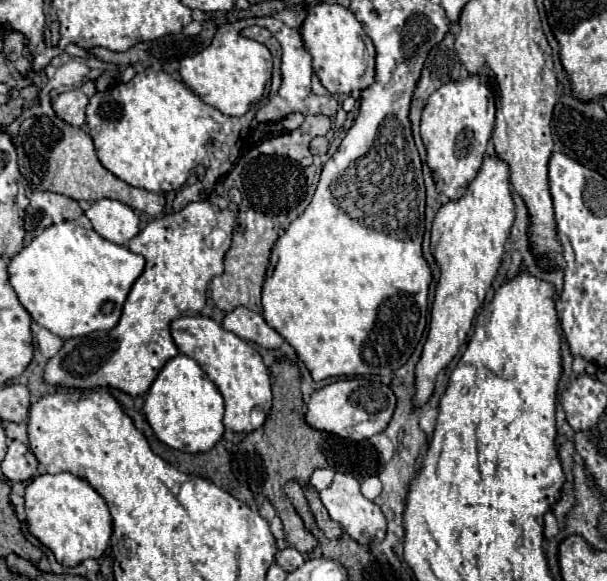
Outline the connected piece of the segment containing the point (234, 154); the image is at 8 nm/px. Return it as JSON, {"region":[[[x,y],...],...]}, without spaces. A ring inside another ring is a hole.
{"region":[[[151,68],[135,74],[135,78],[127,84],[115,84],[105,92],[97,92],[87,106],[87,128],[95,142],[97,156],[101,164],[119,180],[143,188],[143,190],[155,190],[155,192],[169,192],[179,190],[189,176],[189,170],[197,164],[203,164],[209,168],[211,176],[225,176],[235,160],[239,158],[237,140],[249,132],[251,120],[255,112],[249,112],[241,118],[223,116],[219,110],[205,104],[189,86],[183,82],[173,80],[165,72],[155,72]]]}

